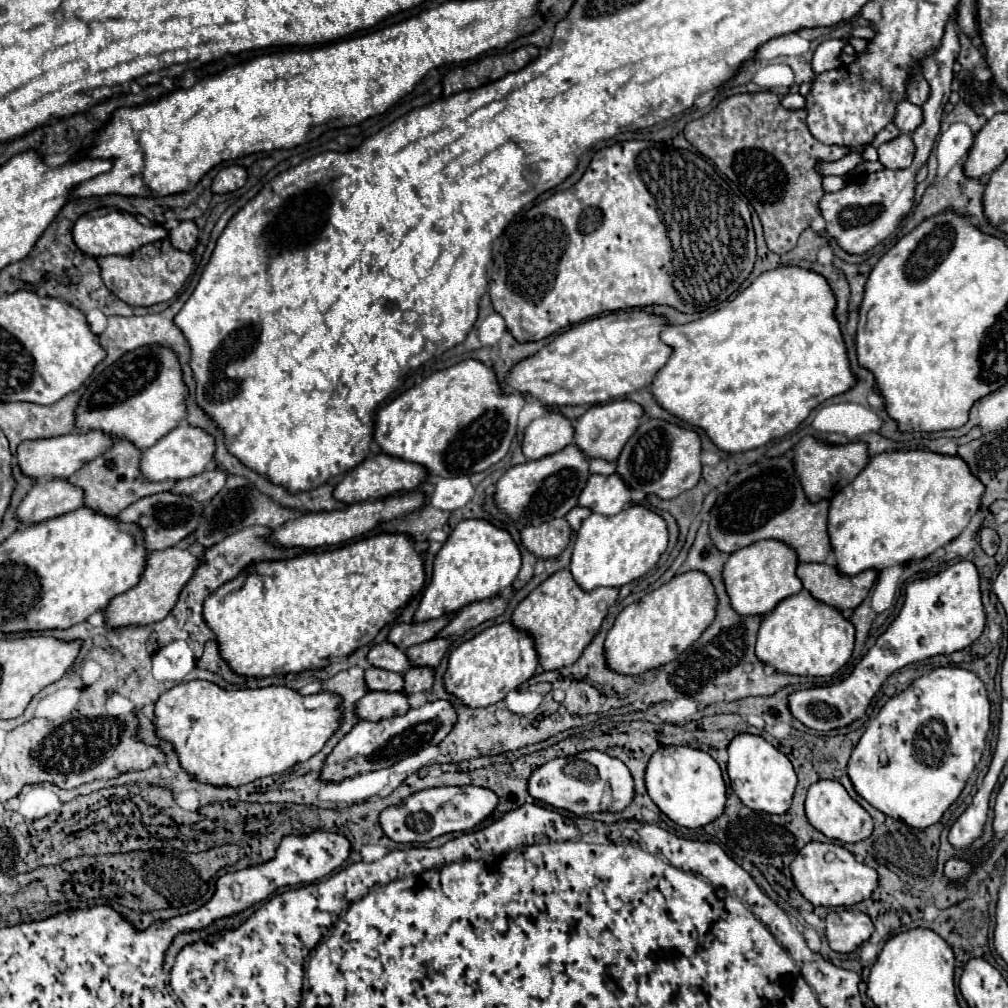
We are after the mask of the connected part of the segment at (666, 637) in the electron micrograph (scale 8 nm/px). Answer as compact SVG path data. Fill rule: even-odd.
M686 571L674 575L668 583L618 613L604 643L606 663L610 669L618 669L618 673L642 673L674 661L714 621L716 607L718 595L706 573Z

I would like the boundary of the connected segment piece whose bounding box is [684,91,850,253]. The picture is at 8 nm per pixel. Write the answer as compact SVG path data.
M772 91L762 93L744 93L734 95L722 101L714 111L710 111L706 117L694 119L684 127L686 139L708 159L714 161L714 165L734 183L740 187L740 191L746 195L754 211L758 213L762 225L764 225L764 237L768 243L768 249L774 253L788 253L796 247L796 241L800 233L810 225L814 217L820 215L818 203L824 195L822 189L822 175L816 171L818 161L838 161L844 155L850 153L850 149L840 145L826 145L818 141L808 125L806 125L808 111L798 109L790 111L784 109L780 103L780 97Z

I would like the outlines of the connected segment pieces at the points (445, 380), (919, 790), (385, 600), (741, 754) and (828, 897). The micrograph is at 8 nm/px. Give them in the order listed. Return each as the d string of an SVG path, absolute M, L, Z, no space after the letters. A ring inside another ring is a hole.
M478 359L460 361L448 369L434 371L420 385L404 391L376 413L376 441L392 455L412 463L420 463L430 475L456 477L472 475L498 463L510 449L510 443L518 429L518 413L524 407L522 393L506 393L496 379L496 371Z
M938 667L918 677L912 685L888 699L862 733L848 761L848 777L860 797L892 819L900 819L914 829L926 829L944 815L958 799L976 763L980 761L984 739L990 729L990 701L984 683L962 667Z
M380 533L380 535L364 537L364 539L358 539L358 541L347 543L330 551L307 551L304 555L297 555L292 559L270 561L270 575L258 575L258 573L246 569L236 579L220 585L220 589L216 589L210 597L206 597L206 601L204 601L204 619L216 635L220 655L228 661L228 665L236 673L246 675L246 677L268 677L268 675L278 675L278 673L298 673L298 671L308 669L310 665L314 665L314 667L320 667L322 663L326 665L326 661L330 657L346 657L346 655L354 653L356 649L368 645L384 625L388 625L388 623L392 623L400 617L406 603L422 591L424 581L426 581L424 561L422 561L422 555L414 547L414 539L406 537L402 533Z
M750 733L736 735L728 745L728 777L732 791L740 797L740 801L762 813L786 813L790 807L794 787L796 787L796 773L792 769L792 763L784 753L780 753L774 745L770 745L766 739Z
M810 841L806 843L796 859L790 863L790 873L792 881L798 887L798 891L814 905L824 905L824 907L838 907L838 905L856 905L862 899L870 897L872 891L878 885L878 873L854 859L850 851L846 851L842 845L832 845L832 843L820 843L820 841ZM832 851L836 855L834 861L824 861L824 853Z

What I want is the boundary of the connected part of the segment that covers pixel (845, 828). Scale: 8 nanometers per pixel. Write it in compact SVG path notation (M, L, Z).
M816 781L810 785L806 795L806 817L814 829L824 833L828 839L838 839L840 843L856 843L872 833L872 817L856 803L848 791L838 781Z

